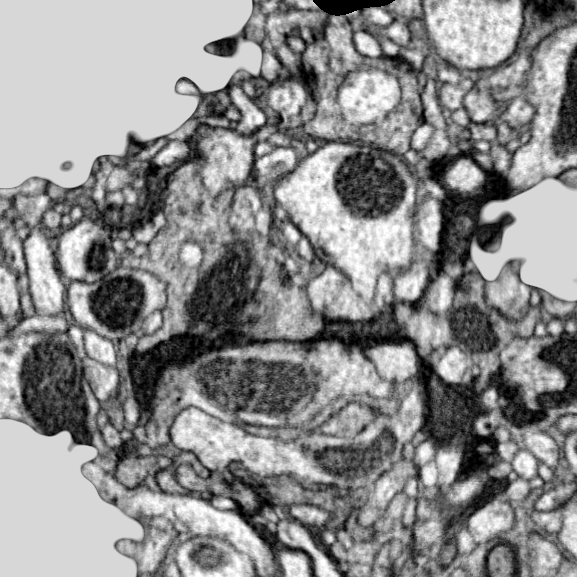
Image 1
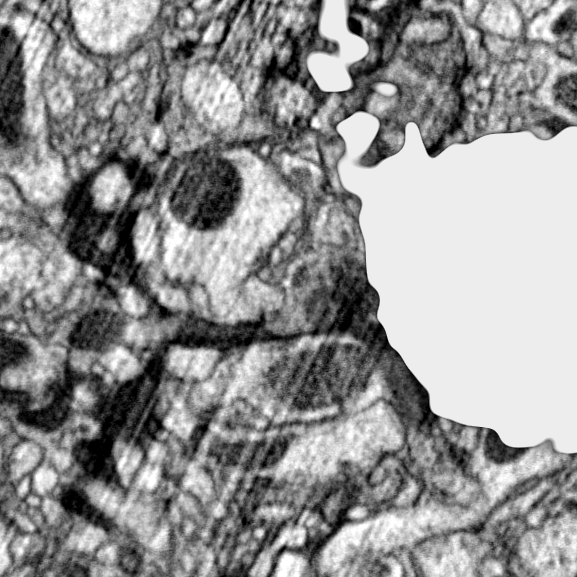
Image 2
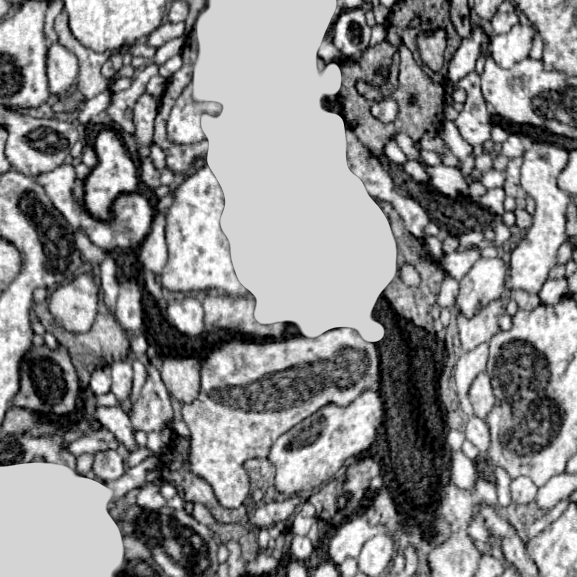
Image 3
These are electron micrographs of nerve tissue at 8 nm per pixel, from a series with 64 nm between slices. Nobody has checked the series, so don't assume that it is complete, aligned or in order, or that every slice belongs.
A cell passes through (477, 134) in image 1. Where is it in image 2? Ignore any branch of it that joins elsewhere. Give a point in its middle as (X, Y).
(91, 135)

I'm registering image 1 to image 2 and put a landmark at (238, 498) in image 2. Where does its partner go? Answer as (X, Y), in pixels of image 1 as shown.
(351, 505)

